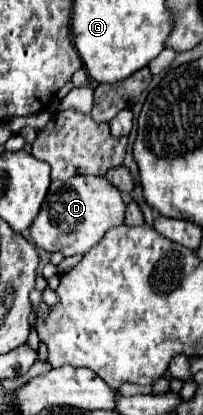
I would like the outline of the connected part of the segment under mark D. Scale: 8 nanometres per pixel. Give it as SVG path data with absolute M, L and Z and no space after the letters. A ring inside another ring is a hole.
M72 177L68 181L52 181L42 203L40 213L36 215L30 235L32 241L48 253L60 251L64 257L88 253L108 229L124 223L126 203L122 193L104 177Z

